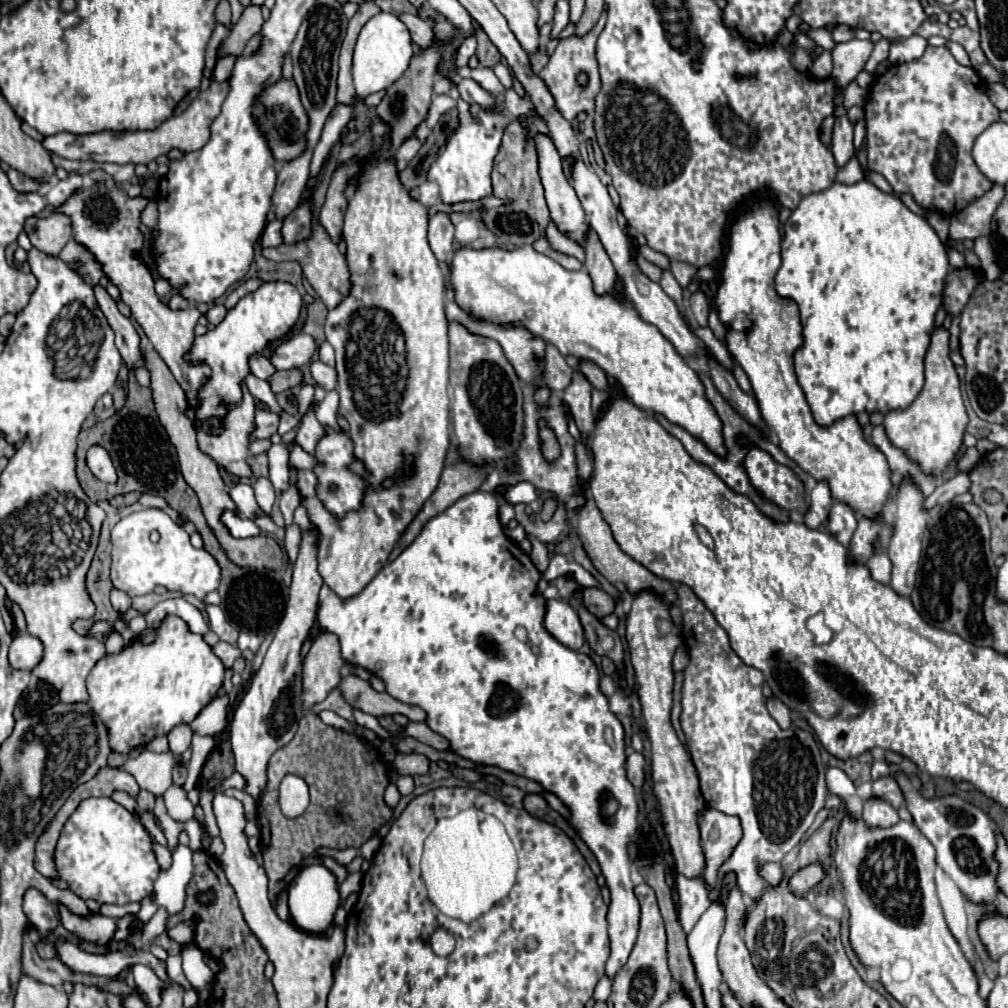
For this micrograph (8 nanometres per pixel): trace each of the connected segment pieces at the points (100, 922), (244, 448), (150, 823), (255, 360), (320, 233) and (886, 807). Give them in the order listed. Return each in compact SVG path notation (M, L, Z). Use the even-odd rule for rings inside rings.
M58 904L58 910L60 910L60 918L62 918L64 928L68 932L76 934L82 940L106 944L112 938L112 930L116 930L114 918L106 918L106 916L80 916L80 914L70 912L70 908L64 906L64 904Z
M242 384L242 402L226 404L226 414L224 414L224 418L220 418L220 428L222 428L220 434L206 432L202 428L202 422L196 420L200 450L204 450L220 466L224 466L230 474L234 474L238 478L240 476L250 476L250 466L246 464L246 458L248 458L248 434L252 432L252 414L254 414L254 408L256 408L256 402L254 402L250 390L246 388L246 384Z
M151 811L143 812L140 817L141 822L145 826L145 828L151 833L151 835L155 838L155 840L162 844L163 846L167 846L167 840L164 836L164 833L158 826L156 822L156 818Z
M254 352L254 354L248 358L248 362L250 362L250 372L252 372L254 376L262 378L262 380L268 380L268 378L276 372L274 366L270 364L270 360L268 360L262 352Z
M312 220L312 232L306 240L302 240L298 244L280 244L276 248L262 248L262 256L268 260L274 260L274 262L286 262L286 260L298 262L302 266L306 280L318 292L318 296L328 306L328 310L332 306L338 306L342 302L344 294L348 294L348 266L344 262L344 256L340 254L338 246L332 242L332 238L328 236L328 232L324 230L324 226L318 220Z
M870 796L864 802L864 812L862 812L864 822L868 822L868 826L880 826L880 828L888 828L894 826L900 818L898 818L898 810L892 808L886 800Z

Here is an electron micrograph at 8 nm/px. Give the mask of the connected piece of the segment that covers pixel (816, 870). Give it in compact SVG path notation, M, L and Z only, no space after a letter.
M808 866L804 870L800 870L798 874L794 874L792 878L788 878L790 888L796 896L802 896L806 890L818 886L824 878L824 870L820 866Z

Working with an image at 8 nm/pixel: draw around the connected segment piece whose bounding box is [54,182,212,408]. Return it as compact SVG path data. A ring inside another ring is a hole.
M98 182L96 188L90 188L90 190L80 188L72 192L64 204L54 208L54 212L70 218L74 240L100 262L104 276L114 286L120 288L120 300L132 310L132 316L142 326L144 334L150 338L154 350L172 370L176 382L186 392L188 404L192 408L198 408L200 406L198 392L212 378L212 368L206 362L186 360L184 354L194 344L194 338L196 338L194 328L202 314L198 308L174 312L154 292L154 278L150 274L150 268L138 258L138 252L136 252L136 250L142 250L144 246L144 234L140 230L140 214L148 206L148 202L150 200L144 196L134 196L134 198L128 196L116 184L110 186L106 182Z

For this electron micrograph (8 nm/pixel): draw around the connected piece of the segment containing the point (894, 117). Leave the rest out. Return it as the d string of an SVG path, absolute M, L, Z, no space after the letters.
M928 46L926 52L920 58L916 58L912 62L904 62L904 64L890 66L884 74L876 76L872 88L868 90L868 98L866 98L866 104L864 104L864 112L866 112L866 140L868 140L868 170L880 172L890 182L890 186L894 188L896 194L908 192L924 208L932 208L932 210L938 210L942 214L954 214L954 212L964 210L972 200L976 200L986 190L990 190L992 182L988 182L988 178L984 178L984 174L978 170L978 166L972 160L972 146L974 146L974 140L980 136L980 132L984 132L992 122L998 122L998 108L986 96L986 84L982 82L982 78L978 76L978 72L974 68L966 68L966 66L958 64L954 60L954 56L946 48Z

